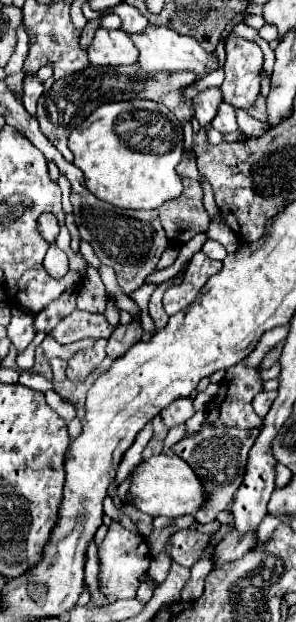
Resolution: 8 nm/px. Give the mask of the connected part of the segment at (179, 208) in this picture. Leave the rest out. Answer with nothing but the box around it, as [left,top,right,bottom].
[158,177,210,245]

